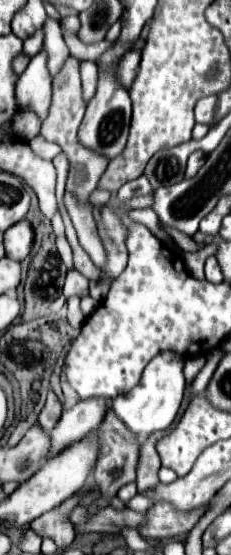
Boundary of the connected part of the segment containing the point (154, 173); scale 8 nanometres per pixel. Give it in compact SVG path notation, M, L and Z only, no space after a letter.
M191 140L181 146L157 152L145 168L145 176L149 178L151 186L161 188L161 186L171 186L171 184L181 182L185 176L187 158L197 148L203 148L201 140Z

